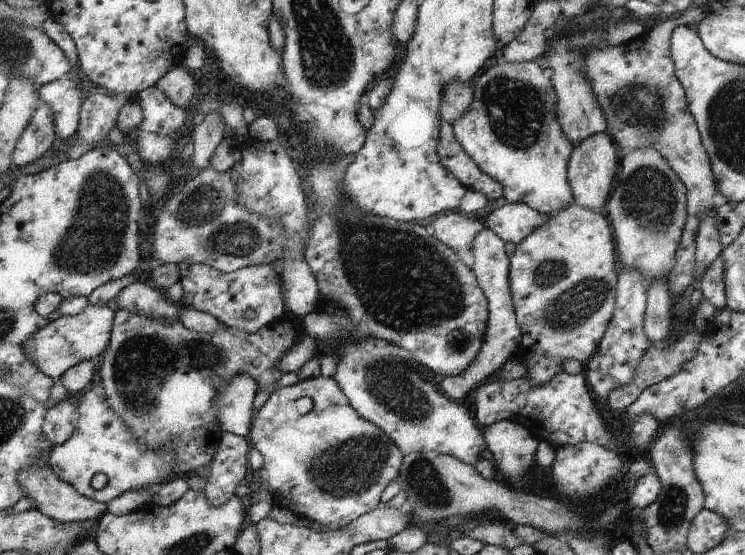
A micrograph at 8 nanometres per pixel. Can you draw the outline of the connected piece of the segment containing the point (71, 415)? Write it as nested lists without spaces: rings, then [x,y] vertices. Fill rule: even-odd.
[[[67,400],[60,401],[47,410],[42,432],[52,446],[63,445],[72,436],[78,419],[77,407]]]

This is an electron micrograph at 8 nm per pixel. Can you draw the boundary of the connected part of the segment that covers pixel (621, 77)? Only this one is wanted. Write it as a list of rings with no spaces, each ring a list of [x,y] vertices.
[[[690,6],[678,17],[671,17],[651,29],[644,32],[639,37],[618,46],[601,45],[597,46],[585,56],[585,68],[583,71],[591,84],[600,106],[603,108],[604,116],[608,125],[607,133],[613,138],[615,144],[623,149],[630,150],[652,147],[656,149],[670,165],[670,168],[680,177],[687,190],[687,219],[677,250],[677,260],[674,268],[668,276],[668,286],[672,294],[673,304],[676,304],[686,288],[693,286],[695,282],[695,250],[697,249],[696,237],[701,218],[708,212],[716,210],[713,206],[716,198],[717,186],[713,177],[710,161],[703,147],[696,121],[688,110],[685,90],[677,79],[675,64],[671,57],[670,39],[672,31],[677,26],[695,26],[702,22],[704,18],[703,8]]]

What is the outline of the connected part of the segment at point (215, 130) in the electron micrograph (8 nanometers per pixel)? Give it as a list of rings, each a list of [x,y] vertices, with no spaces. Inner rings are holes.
[[[210,110],[200,125],[191,128],[189,138],[194,140],[194,154],[191,158],[193,166],[202,170],[211,165],[210,157],[224,138],[224,127],[222,115],[218,111]]]

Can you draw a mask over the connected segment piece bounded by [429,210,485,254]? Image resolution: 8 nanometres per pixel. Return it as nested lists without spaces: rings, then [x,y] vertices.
[[[458,210],[438,214],[429,224],[431,233],[458,254],[470,250],[470,242],[484,227],[479,221],[460,214]]]

